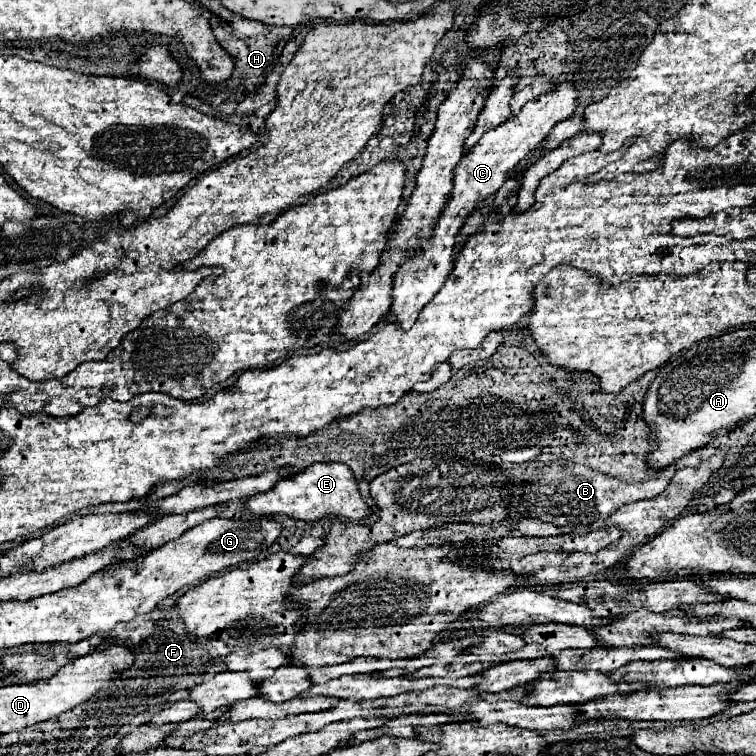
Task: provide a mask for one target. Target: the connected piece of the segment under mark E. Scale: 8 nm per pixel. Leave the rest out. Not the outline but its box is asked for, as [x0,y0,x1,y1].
[242,462,370,522]

